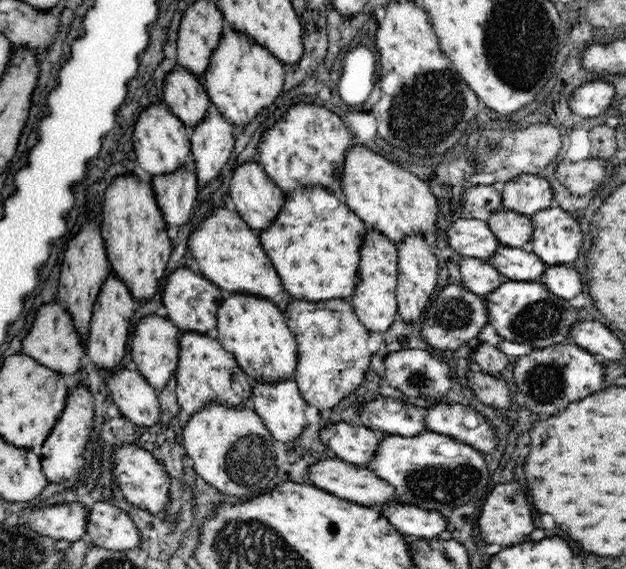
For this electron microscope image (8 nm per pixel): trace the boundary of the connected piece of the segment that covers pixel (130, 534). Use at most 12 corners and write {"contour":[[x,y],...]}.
{"contour":[[88,501],[86,535],[105,550],[131,550],[139,529],[107,502]]}

